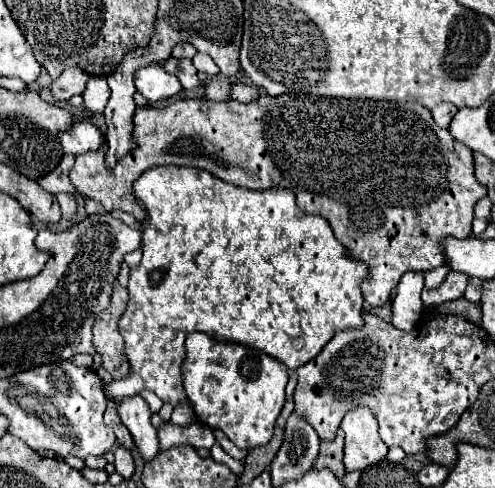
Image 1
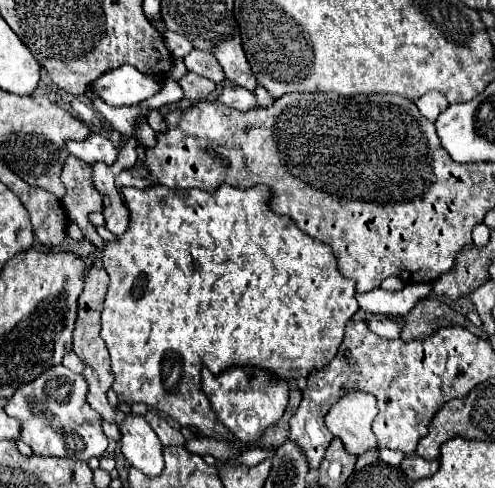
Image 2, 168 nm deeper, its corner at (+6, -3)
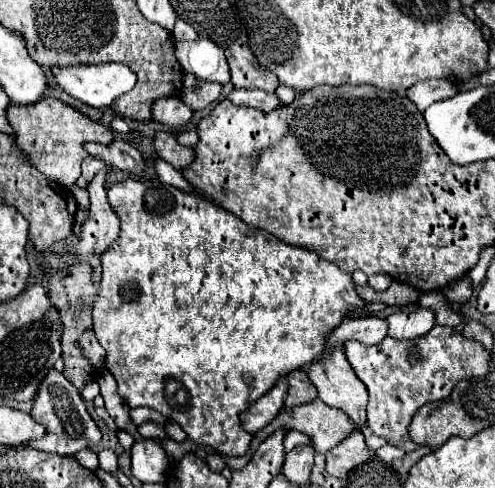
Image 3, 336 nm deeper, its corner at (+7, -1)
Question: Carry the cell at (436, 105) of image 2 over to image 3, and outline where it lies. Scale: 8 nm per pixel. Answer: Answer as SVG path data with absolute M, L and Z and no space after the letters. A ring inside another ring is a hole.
M427 79L423 83L413 85L407 91L407 97L417 105L419 111L425 111L429 105L433 105L433 103L437 103L441 99L453 97L457 91L459 89L449 79Z

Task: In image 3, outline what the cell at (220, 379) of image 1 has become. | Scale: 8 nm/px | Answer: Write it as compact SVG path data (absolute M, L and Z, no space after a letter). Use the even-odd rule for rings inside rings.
M281 379L273 389L271 389L271 397L261 397L259 401L255 401L253 405L249 405L243 413L241 413L241 425L247 433L257 433L259 429L263 429L265 425L269 425L277 413L283 407L287 395L287 381Z

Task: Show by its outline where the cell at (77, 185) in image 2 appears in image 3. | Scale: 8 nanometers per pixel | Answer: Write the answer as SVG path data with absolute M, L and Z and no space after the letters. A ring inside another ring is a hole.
M87 157L83 159L83 165L81 165L81 177L77 179L77 185L79 187L87 187L91 183L91 179L95 177L95 173L99 169L103 169L105 163L101 163L101 159L95 159L95 157Z

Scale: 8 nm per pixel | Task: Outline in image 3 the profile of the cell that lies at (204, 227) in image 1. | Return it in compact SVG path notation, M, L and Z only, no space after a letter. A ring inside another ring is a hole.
M129 177L113 183L107 189L107 197L111 207L121 219L121 233L111 243L109 251L101 253L101 291L99 299L93 305L93 321L97 341L105 349L105 365L109 367L109 371L117 381L119 397L131 409L151 407L163 413L171 421L179 423L187 433L187 437L195 443L209 445L223 455L245 455L245 451L249 449L251 435L241 427L239 413L245 411L249 403L255 403L259 397L263 397L279 379L287 377L291 371L309 367L325 351L329 333L345 319L349 311L361 311L361 309L371 311L373 303L367 303L359 297L355 281L349 273L343 273L337 265L325 261L315 251L281 243L281 239L277 239L275 235L249 227L237 215L225 211L223 207L211 203L201 195L177 191L175 187L163 185L157 179L139 181Z

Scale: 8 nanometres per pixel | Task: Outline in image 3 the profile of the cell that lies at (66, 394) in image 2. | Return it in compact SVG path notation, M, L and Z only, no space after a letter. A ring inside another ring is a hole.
M51 369L45 375L45 379L41 381L41 387L37 389L37 395L33 397L33 407L31 407L29 415L45 427L45 435L41 439L33 439L33 443L29 443L37 451L41 449L41 451L59 453L59 455L73 455L81 449L99 445L103 439L103 433L99 431L97 423L87 413L79 391L73 387L73 383L69 383L69 379L63 373L55 371L55 369Z

